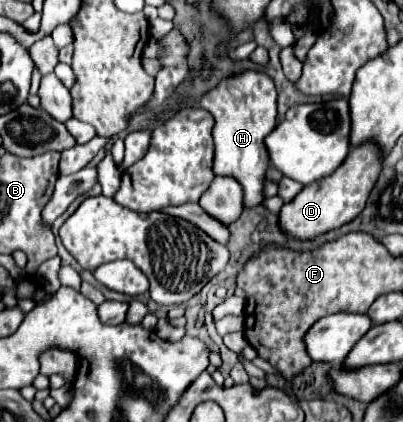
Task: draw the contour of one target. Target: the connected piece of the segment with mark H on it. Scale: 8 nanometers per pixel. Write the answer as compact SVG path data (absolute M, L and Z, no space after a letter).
M247 70L235 78L221 80L215 90L203 96L201 106L215 118L215 176L235 178L243 186L243 208L255 208L265 200L265 174L269 168L269 152L265 148L265 136L277 126L277 92L267 74Z

